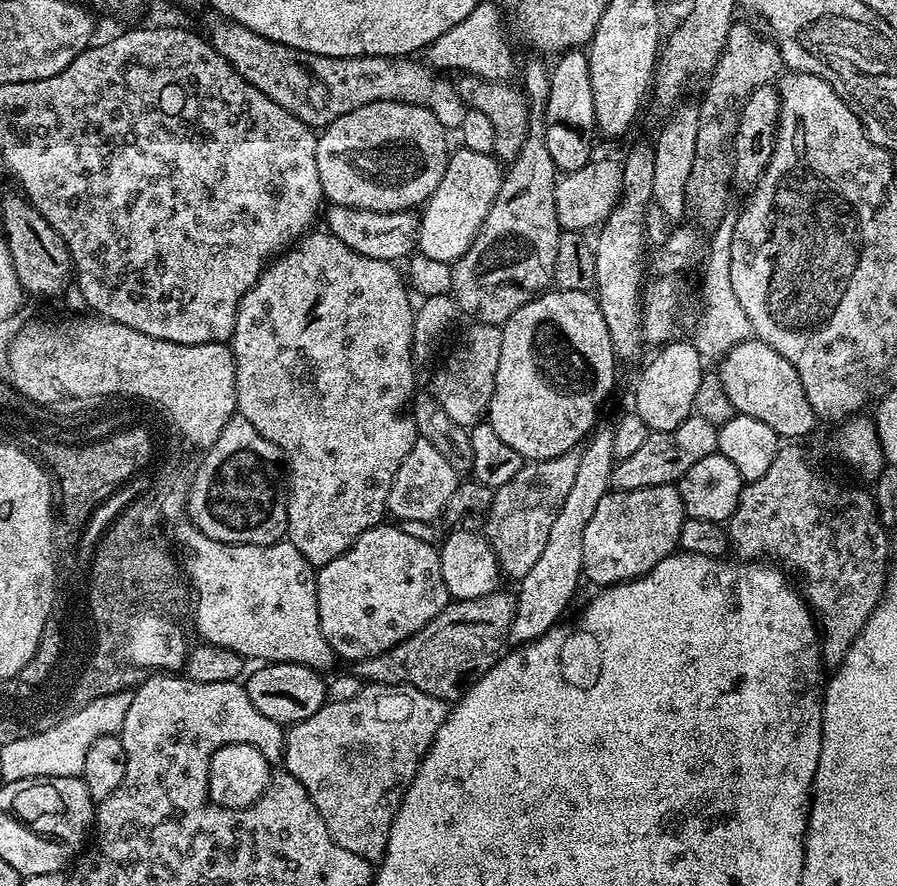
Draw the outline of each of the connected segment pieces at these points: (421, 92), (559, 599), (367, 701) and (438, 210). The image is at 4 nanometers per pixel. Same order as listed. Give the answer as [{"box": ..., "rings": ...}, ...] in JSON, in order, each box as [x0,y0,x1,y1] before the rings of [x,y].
[{"box":[210,22,466,130],"rings":[[[220,22],[224,24],[216,24],[212,28],[212,36],[210,35],[210,43],[213,48],[218,50],[218,54],[222,54],[222,58],[226,58],[226,62],[230,62],[230,66],[234,66],[234,70],[238,74],[242,74],[242,78],[246,78],[246,82],[250,82],[258,90],[262,90],[262,94],[266,94],[274,102],[278,102],[278,106],[282,106],[290,114],[294,114],[300,119],[303,124],[308,125],[313,130],[323,130],[329,124],[333,124],[338,118],[342,118],[342,114],[350,114],[350,110],[358,110],[358,106],[366,106],[374,102],[382,102],[383,100],[397,100],[403,104],[422,104],[425,108],[429,108],[438,118],[438,122],[442,122],[445,130],[459,130],[462,126],[462,118],[466,111],[465,101],[462,99],[459,92],[456,90],[456,85],[450,79],[447,80],[447,75],[441,74],[437,69],[429,66],[427,63],[421,62],[416,58],[393,58],[390,56],[319,56],[313,52],[303,52],[297,48],[291,48],[285,44],[274,42],[270,38],[266,38],[262,34],[258,34],[254,30],[250,30],[241,24],[234,24],[231,22]]]},{"box":[508,427,616,645],"rings":[[[597,427],[587,437],[583,448],[578,454],[580,461],[578,472],[574,474],[574,486],[570,486],[570,494],[566,494],[566,502],[562,502],[562,510],[558,510],[558,518],[554,518],[554,527],[550,529],[546,550],[542,550],[538,562],[534,562],[530,574],[518,581],[520,593],[515,593],[514,596],[516,613],[508,631],[508,640],[513,645],[528,644],[557,627],[561,623],[560,615],[571,600],[580,580],[582,584],[582,534],[586,534],[586,522],[590,522],[598,502],[610,490],[612,467],[616,465],[612,428]]]},{"box":[282,683,449,862],"rings":[[[365,683],[354,698],[326,702],[309,720],[287,729],[282,744],[283,767],[302,782],[330,838],[342,850],[350,850],[350,854],[358,854],[369,862],[384,859],[390,826],[404,800],[404,792],[412,784],[449,711],[445,701],[406,684]]]},{"box":[419,146,502,265],"rings":[[[463,146],[457,149],[457,152],[455,149],[448,157],[446,174],[442,174],[438,190],[434,190],[419,213],[419,255],[449,265],[462,258],[474,242],[476,233],[499,192],[502,179],[502,168],[499,168],[501,165],[495,155],[474,154],[474,150]]]}]

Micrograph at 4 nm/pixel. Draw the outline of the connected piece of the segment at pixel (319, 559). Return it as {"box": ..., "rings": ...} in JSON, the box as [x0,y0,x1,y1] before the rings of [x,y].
{"box":[230,230,417,566],"rings":[[[327,230],[309,231],[300,237],[295,245],[283,254],[275,257],[264,269],[264,273],[258,278],[258,282],[251,288],[242,298],[242,302],[236,311],[236,321],[234,322],[234,334],[230,341],[232,357],[236,360],[236,407],[239,415],[246,418],[246,422],[250,422],[250,426],[254,426],[254,430],[258,430],[258,434],[262,434],[262,438],[266,438],[270,442],[274,442],[274,446],[278,446],[281,453],[286,457],[286,479],[288,481],[288,530],[286,533],[287,543],[293,544],[307,558],[309,564],[319,566],[328,564],[334,558],[338,558],[343,552],[349,548],[355,540],[360,537],[366,530],[375,528],[377,524],[385,519],[388,510],[388,495],[390,494],[390,486],[394,482],[394,474],[398,474],[398,466],[402,466],[402,458],[406,458],[406,454],[410,454],[410,450],[416,445],[417,434],[416,427],[412,421],[411,415],[406,411],[410,401],[413,399],[414,391],[412,387],[416,384],[416,372],[412,369],[412,358],[414,358],[413,342],[412,342],[412,323],[414,315],[414,304],[408,301],[409,289],[406,287],[405,277],[402,272],[396,268],[397,265],[391,260],[379,260],[378,258],[366,258],[362,254],[358,254],[354,250],[350,250],[350,246],[346,246],[342,242],[338,242],[338,238],[334,238],[332,233]]]}

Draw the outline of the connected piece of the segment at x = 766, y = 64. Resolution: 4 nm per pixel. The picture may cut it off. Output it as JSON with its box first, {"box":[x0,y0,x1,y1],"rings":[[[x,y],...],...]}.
{"box":[685,22,786,230],"rings":[[[740,22],[733,23],[726,35],[724,49],[707,77],[708,89],[704,92],[704,101],[698,104],[697,149],[694,151],[693,170],[686,184],[685,202],[690,206],[691,214],[696,215],[695,223],[705,224],[708,230],[718,226],[729,203],[730,180],[724,175],[730,172],[730,145],[736,134],[740,111],[754,90],[779,81],[786,68],[779,48],[767,35],[764,36],[759,36],[754,29]]]}

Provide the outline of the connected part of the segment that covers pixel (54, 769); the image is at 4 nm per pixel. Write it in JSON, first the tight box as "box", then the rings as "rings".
{"box":[38,692,132,780],"rings":[[[132,692],[112,693],[106,697],[94,698],[89,705],[83,706],[76,713],[70,714],[50,730],[38,734],[38,780],[44,776],[80,776],[86,766],[86,750],[98,738],[114,736],[126,722],[126,710],[130,710]]]}

